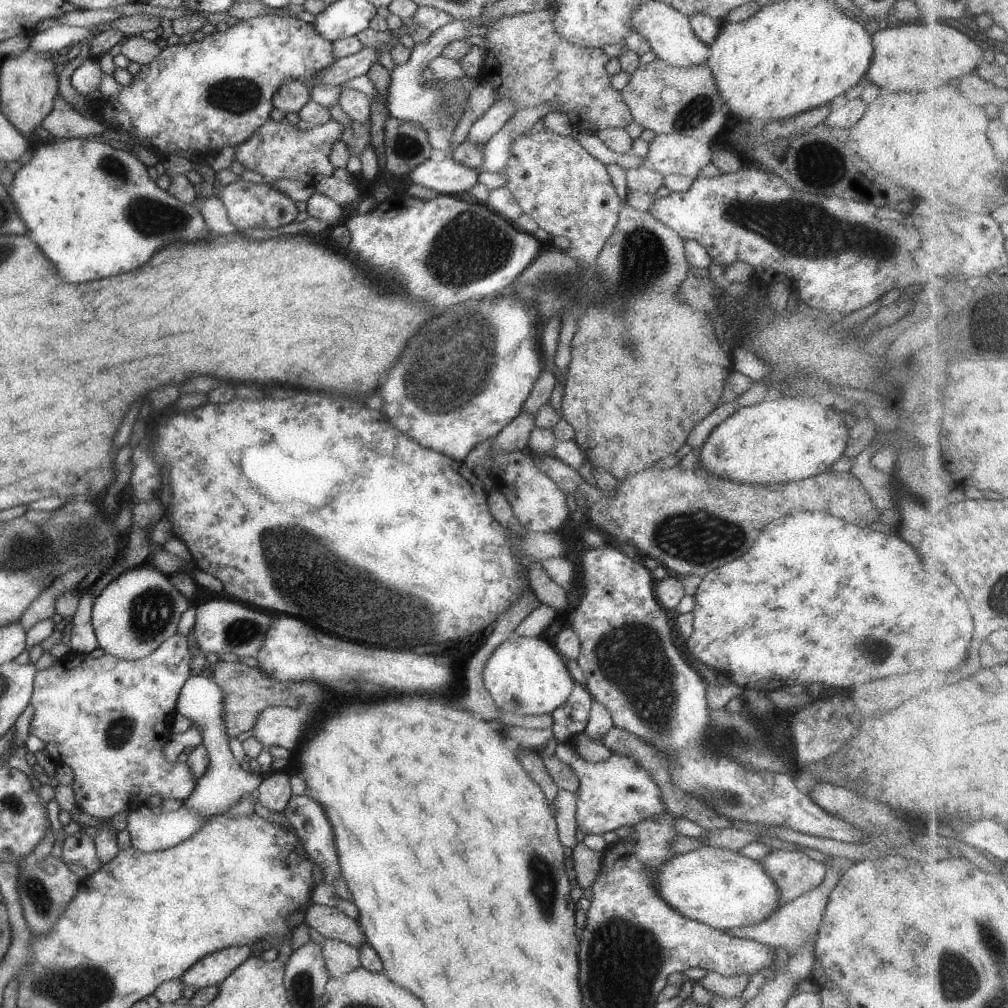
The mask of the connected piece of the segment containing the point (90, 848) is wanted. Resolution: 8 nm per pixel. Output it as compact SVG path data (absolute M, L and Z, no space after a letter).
M82 830L66 836L62 843L61 859L80 879L94 874L101 865L94 839Z

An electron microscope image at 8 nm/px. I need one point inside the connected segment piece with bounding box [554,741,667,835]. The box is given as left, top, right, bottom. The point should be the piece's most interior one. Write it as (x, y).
(616, 794)

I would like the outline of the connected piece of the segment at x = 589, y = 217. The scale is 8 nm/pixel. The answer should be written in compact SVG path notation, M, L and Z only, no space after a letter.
M546 128L535 134L518 134L510 146L510 156L505 159L504 172L508 176L505 187L516 198L522 212L528 214L551 237L568 238L570 248L566 252L580 264L580 268L594 265L602 247L616 228L620 209L624 204L610 180L607 166L584 150L571 134L559 136Z

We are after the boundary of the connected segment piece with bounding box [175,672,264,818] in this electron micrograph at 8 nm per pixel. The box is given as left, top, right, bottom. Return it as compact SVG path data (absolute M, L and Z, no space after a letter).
M208 672L198 676L190 675L180 691L176 713L186 716L192 720L192 724L198 724L202 728L202 744L206 746L210 764L206 772L199 777L196 788L192 794L183 801L184 808L198 812L200 816L208 816L225 813L228 808L237 804L245 796L256 793L258 786L264 779L262 774L246 772L242 768L234 754L230 751L229 736L226 736L226 727L223 717L224 712L224 692L222 688L214 682Z

